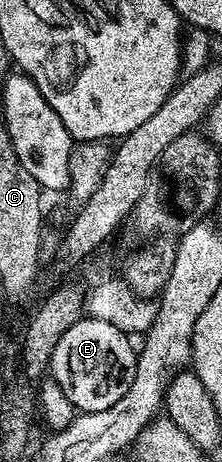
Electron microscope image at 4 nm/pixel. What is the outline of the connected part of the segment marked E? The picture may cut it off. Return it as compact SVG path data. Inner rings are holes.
M78 321L66 329L63 337L59 337L59 343L55 345L49 358L48 374L62 387L67 400L71 401L78 412L111 409L111 405L119 401L123 393L127 393L130 382L135 377L137 355L129 355L129 343L130 340L123 337L121 332L114 331L111 325L96 321Z

